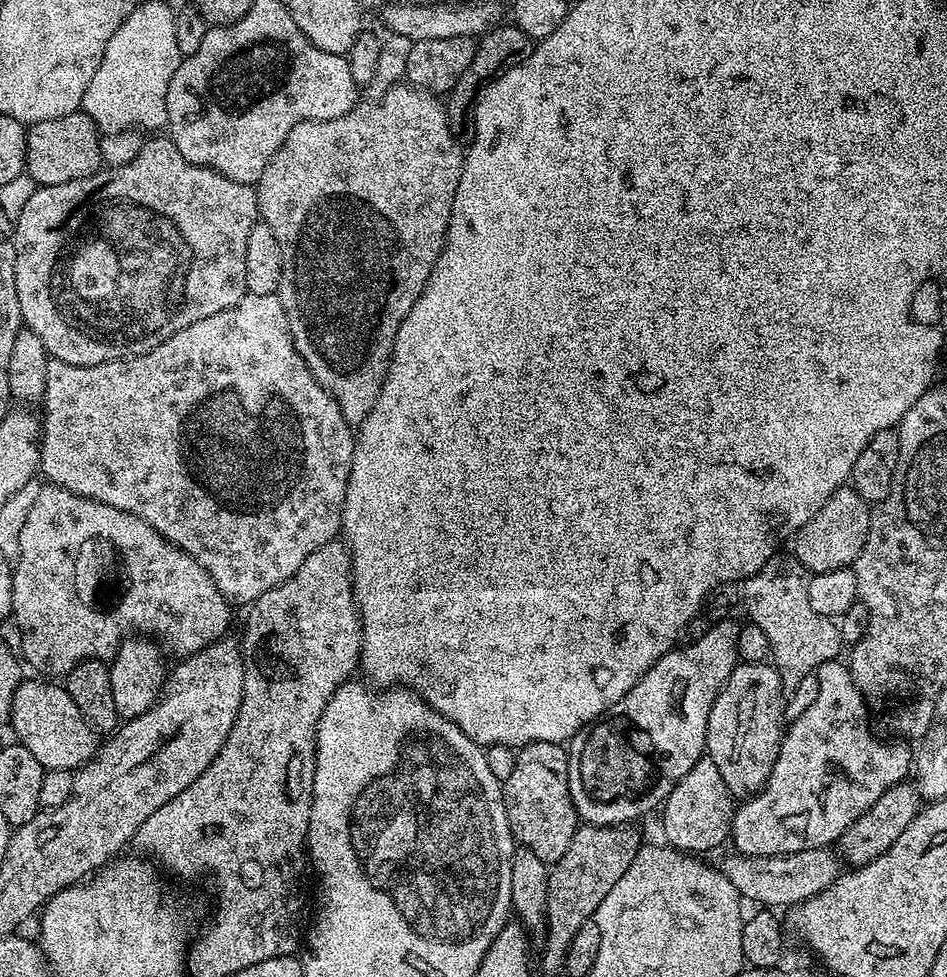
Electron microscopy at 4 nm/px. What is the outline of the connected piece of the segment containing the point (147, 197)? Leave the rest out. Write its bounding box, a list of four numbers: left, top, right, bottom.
[12,134,258,366]

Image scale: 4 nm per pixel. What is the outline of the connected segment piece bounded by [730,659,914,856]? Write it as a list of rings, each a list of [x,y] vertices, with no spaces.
[[[839,659],[827,660],[824,665],[817,668],[814,673],[814,679],[820,685],[816,688],[816,697],[805,706],[800,712],[800,717],[796,721],[787,725],[784,733],[784,741],[780,743],[780,753],[774,762],[774,770],[770,774],[770,778],[765,782],[763,788],[756,793],[755,796],[745,799],[743,803],[737,807],[736,817],[732,819],[731,843],[736,843],[735,851],[745,856],[779,856],[785,852],[797,852],[798,850],[810,850],[811,848],[823,848],[832,846],[839,841],[840,836],[851,824],[862,814],[866,814],[866,810],[870,810],[870,806],[874,806],[874,802],[878,802],[878,798],[882,798],[882,794],[886,794],[886,790],[890,790],[890,786],[901,783],[905,779],[904,776],[909,775],[910,769],[914,764],[914,756],[904,744],[887,744],[884,740],[879,740],[874,733],[868,728],[868,704],[865,693],[857,688],[852,680],[852,673],[847,663],[840,664]]]

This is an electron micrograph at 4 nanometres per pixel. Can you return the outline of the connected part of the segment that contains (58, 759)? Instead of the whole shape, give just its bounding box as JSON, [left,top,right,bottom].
[10,678,98,770]

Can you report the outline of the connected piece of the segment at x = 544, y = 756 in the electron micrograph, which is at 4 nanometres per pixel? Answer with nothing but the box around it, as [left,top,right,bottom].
[502,742,578,864]

